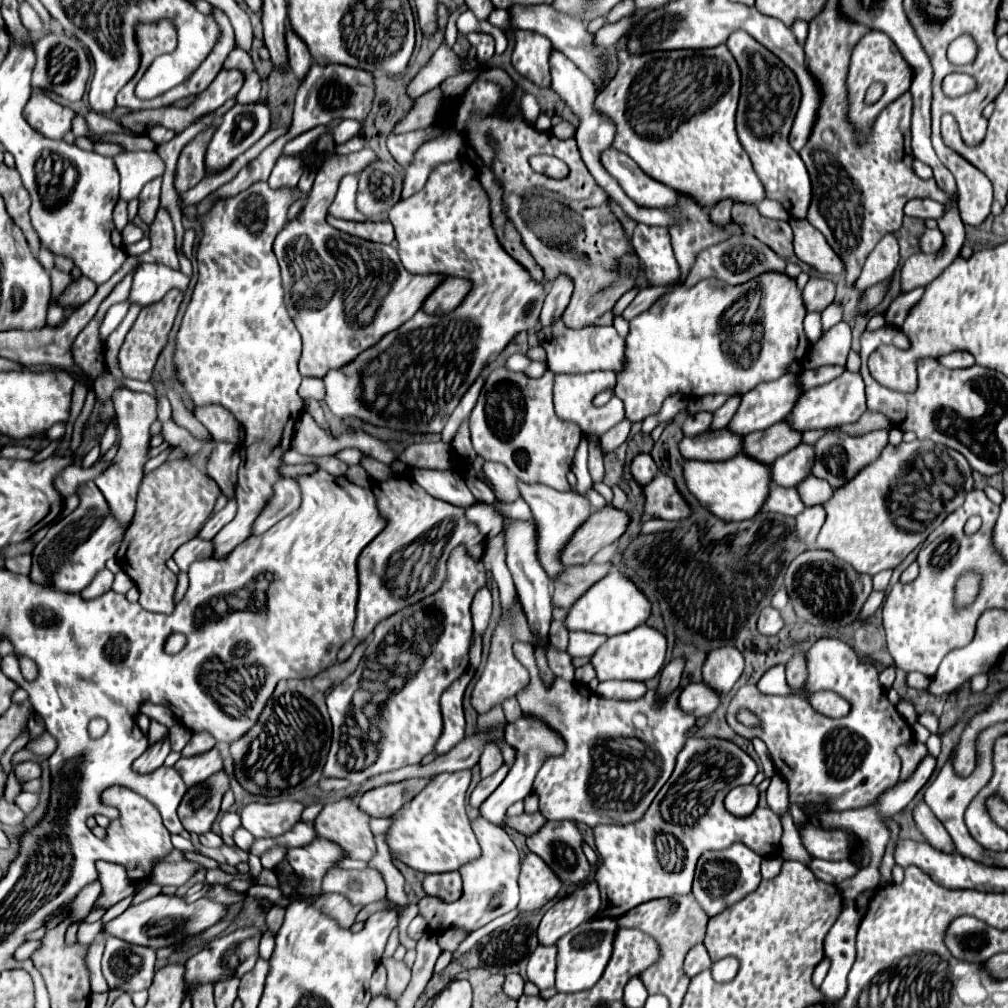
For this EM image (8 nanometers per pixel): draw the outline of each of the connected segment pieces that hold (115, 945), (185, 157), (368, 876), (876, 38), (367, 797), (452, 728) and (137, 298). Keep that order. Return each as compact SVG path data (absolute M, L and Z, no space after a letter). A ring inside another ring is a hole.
M108 936L104 958L102 958L102 972L110 988L120 988L122 992L146 990L154 978L154 964L156 964L156 952L152 948L128 944L114 936Z
M214 126L206 128L204 132L200 132L192 142L188 142L182 148L180 158L178 158L178 166L176 166L176 180L174 180L174 188L178 192L190 190L206 174L204 154L206 154L206 146L208 146L214 130L216 130Z
M336 870L326 872L322 892L336 892L350 900L354 906L366 906L386 896L386 886L376 870Z
M868 32L856 46L852 52L852 62L850 62L850 72L848 72L848 94L850 94L850 106L866 106L864 96L866 90L874 84L880 82L884 84L884 94L878 102L874 104L890 104L892 100L896 100L900 94L904 94L910 88L912 82L912 70L908 68L906 60L902 58L902 54L898 52L896 44L882 32Z
M428 778L404 780L398 784L386 784L386 786L374 788L358 800L358 808L372 818L386 818L394 814L400 806L404 806L410 798L414 798L416 792L422 790L422 786L426 786L428 782L430 782Z
M464 672L450 688L446 688L446 692L442 694L440 706L442 706L442 720L444 720L444 728L442 728L442 736L438 738L438 744L434 746L434 752L446 754L450 748L454 748L458 742L464 740L464 710L462 710L462 696L464 690L470 682L472 674Z
M138 264L132 276L134 276L134 282L132 282L134 304L140 304L140 306L158 302L172 288L178 288L184 292L190 282L186 274L164 264Z

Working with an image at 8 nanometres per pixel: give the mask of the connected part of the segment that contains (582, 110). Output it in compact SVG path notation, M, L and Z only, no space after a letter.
M552 50L552 58L550 58L550 68L552 68L552 90L556 94L560 94L560 98L566 102L566 106L574 112L574 116L578 118L578 130L576 130L576 142L578 142L578 150L582 154L582 160L584 164L588 166L591 175L599 186L601 186L609 195L609 197L618 202L622 206L622 210L636 222L644 222L644 224L652 224L652 226L668 226L672 220L662 212L662 210L656 210L656 208L642 208L642 206L636 206L634 202L625 194L620 188L618 183L601 164L600 152L610 148L612 142L614 142L614 122L608 118L608 116L602 116L602 112L598 112L594 108L594 100L596 100L596 90L592 86L592 82L576 68L574 62L570 62L564 54Z

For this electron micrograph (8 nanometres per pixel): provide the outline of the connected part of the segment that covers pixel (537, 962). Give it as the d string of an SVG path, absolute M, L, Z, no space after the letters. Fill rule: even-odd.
M556 944L554 946L542 946L534 950L534 954L528 960L528 980L534 982L540 990L554 986L554 970L556 970Z

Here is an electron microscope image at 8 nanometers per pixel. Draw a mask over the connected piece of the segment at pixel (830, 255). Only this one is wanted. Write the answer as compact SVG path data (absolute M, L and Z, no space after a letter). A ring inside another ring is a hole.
M790 218L790 226L794 230L794 252L802 262L830 274L840 274L844 270L842 258L830 248L830 244L826 244L822 232L818 232L808 220Z

